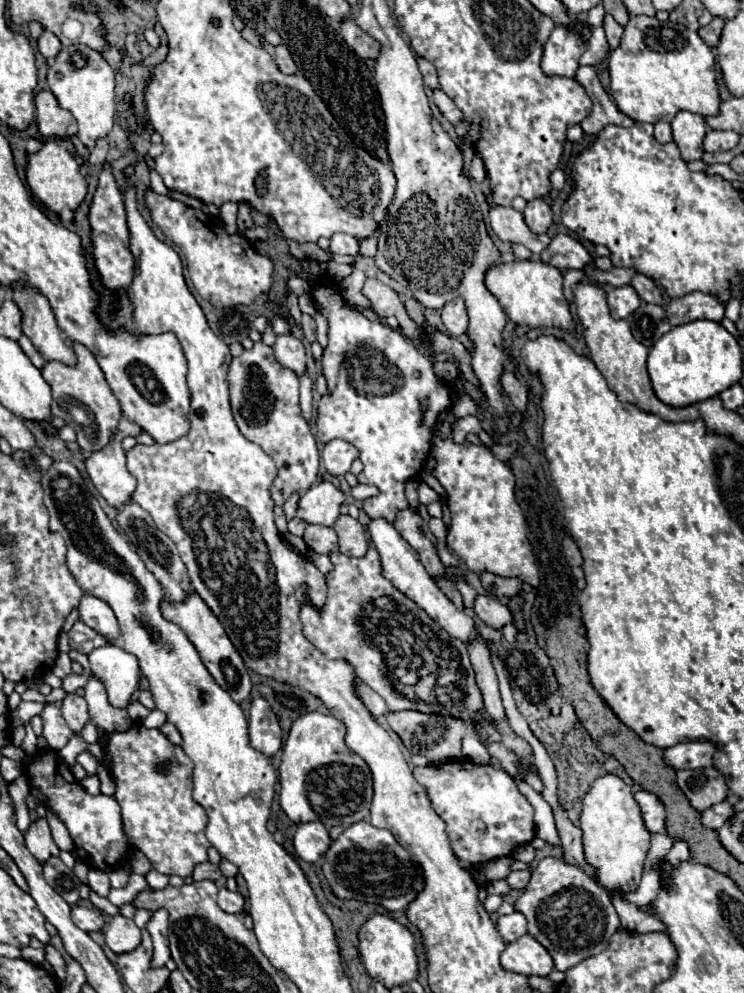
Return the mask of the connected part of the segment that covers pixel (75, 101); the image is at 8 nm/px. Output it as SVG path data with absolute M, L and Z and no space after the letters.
M74 44L62 48L60 54L52 60L48 68L48 84L58 104L70 110L72 116L76 118L78 138L88 150L92 150L96 140L104 138L114 126L114 118L116 118L114 70L108 66L108 62L102 58L100 52L82 44Z

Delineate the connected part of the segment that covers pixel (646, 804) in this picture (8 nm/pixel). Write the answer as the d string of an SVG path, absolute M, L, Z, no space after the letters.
M640 790L634 794L634 800L638 802L640 806L640 812L642 812L642 818L644 818L644 824L648 828L648 832L652 834L662 834L666 830L666 812L664 812L664 806L660 804L660 800L646 792L646 790Z

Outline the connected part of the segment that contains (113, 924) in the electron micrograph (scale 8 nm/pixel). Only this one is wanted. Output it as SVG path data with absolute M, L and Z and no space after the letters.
M114 916L104 928L104 940L108 948L116 954L132 952L140 944L140 930L134 920L124 916Z

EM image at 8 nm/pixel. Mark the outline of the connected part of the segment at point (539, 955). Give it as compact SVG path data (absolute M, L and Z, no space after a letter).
M530 934L506 944L506 950L500 956L500 966L508 972L524 976L548 976L554 970L548 950Z

